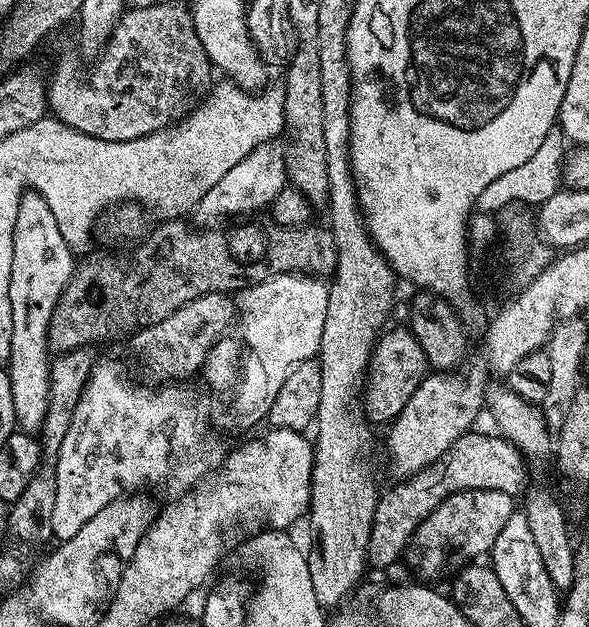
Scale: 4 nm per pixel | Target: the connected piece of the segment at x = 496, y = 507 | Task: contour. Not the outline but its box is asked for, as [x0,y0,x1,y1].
[410,490,514,580]

